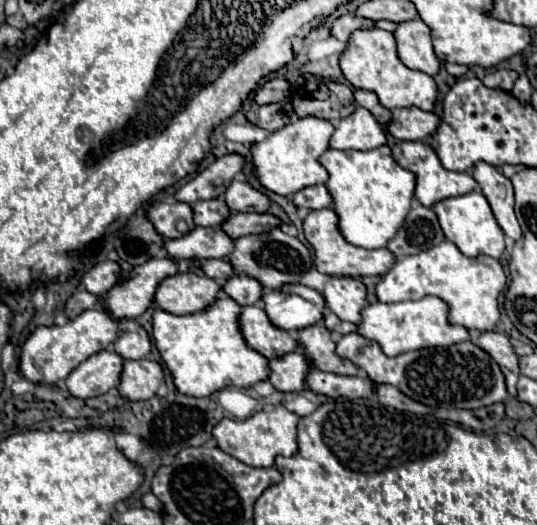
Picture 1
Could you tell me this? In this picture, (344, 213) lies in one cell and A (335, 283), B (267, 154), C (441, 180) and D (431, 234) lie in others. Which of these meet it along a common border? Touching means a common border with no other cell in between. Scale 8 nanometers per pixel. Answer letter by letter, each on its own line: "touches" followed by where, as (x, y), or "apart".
A: apart
B: touches (324, 166)
C: touches (406, 169)
D: touches (402, 224)

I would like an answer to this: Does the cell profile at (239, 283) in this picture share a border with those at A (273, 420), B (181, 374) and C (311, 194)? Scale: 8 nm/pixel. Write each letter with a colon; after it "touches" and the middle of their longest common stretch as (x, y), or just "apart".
A: apart
B: touches (232, 297)
C: apart

